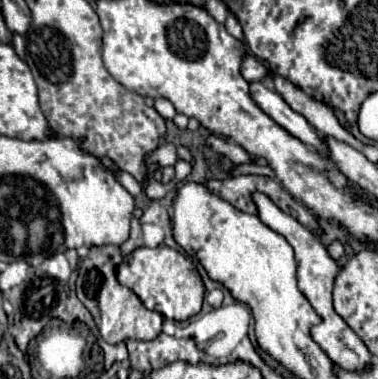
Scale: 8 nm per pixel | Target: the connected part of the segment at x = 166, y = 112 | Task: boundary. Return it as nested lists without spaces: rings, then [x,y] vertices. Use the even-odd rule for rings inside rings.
[[[155,99],[155,111],[157,111],[163,119],[173,119],[173,117],[175,117],[175,107],[173,107],[171,101],[167,101],[167,99]]]

